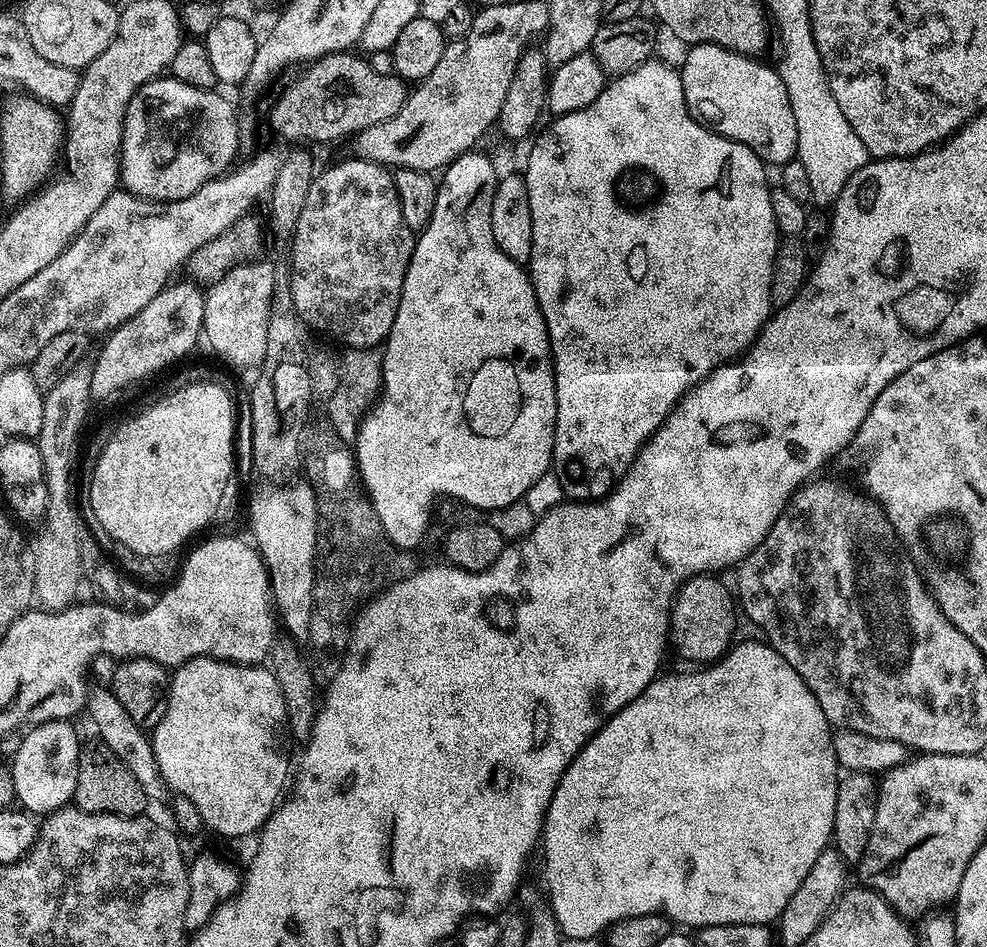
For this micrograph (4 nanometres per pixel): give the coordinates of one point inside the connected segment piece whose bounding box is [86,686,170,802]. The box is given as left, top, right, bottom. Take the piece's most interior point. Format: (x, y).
(116, 729)

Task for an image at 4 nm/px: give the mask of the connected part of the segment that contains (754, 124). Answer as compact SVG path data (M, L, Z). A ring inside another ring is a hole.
M693 44L685 52L688 53L684 56L684 68L679 69L682 90L688 111L701 124L719 136L725 136L754 150L756 157L764 161L765 165L779 166L796 159L798 125L794 122L794 110L790 110L790 94L786 94L786 85L773 65L771 68L768 64L759 64L759 59L726 50L717 44Z

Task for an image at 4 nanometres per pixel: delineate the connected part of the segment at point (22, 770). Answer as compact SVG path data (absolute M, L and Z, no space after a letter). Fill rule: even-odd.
M45 720L37 723L24 736L16 757L10 760L10 771L15 799L19 807L29 813L47 814L57 812L72 800L74 786L78 778L78 758L82 740L76 737L72 720Z

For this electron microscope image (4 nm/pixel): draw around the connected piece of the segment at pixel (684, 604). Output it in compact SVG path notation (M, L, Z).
M716 574L691 576L676 593L672 602L670 621L670 644L684 660L693 660L693 665L707 666L719 660L733 643L732 631L736 628L738 604L734 592L720 581Z

